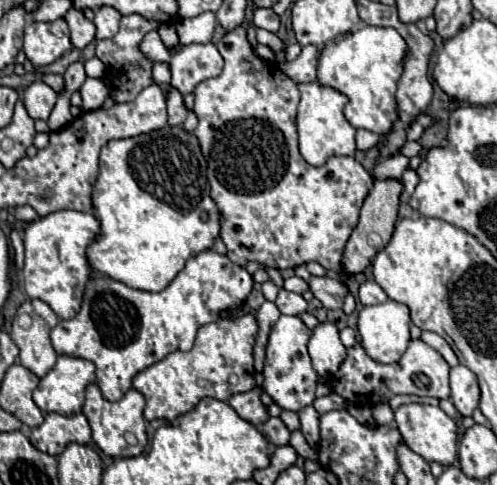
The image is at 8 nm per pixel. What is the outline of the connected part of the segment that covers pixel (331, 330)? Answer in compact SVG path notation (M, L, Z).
M320 322L310 336L308 354L312 358L312 366L322 378L330 378L346 358L346 348L340 342L340 334L336 324Z

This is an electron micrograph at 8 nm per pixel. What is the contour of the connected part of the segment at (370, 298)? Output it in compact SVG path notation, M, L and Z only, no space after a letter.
M362 282L360 284L360 290L358 290L358 298L364 306L370 306L370 304L380 304L380 302L386 302L388 296L384 294L384 290L376 284L376 282Z

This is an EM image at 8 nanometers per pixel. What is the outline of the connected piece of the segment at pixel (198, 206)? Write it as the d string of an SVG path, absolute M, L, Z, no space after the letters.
M164 126L134 138L110 140L100 154L100 174L94 184L92 202L102 232L88 248L88 262L96 272L132 288L148 292L164 290L184 268L184 264L202 250L212 248L220 234L222 214L216 202L210 198L206 158L200 152L198 138L178 126Z

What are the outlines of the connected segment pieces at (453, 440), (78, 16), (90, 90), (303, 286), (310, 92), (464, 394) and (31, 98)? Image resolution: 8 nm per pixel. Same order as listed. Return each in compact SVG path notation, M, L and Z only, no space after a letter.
M406 404L394 412L398 430L402 440L410 450L422 456L426 462L438 462L442 466L456 464L458 458L458 426L456 422L440 408L440 406L424 406L424 404Z
M70 8L64 16L64 20L70 26L70 40L76 48L84 48L86 44L90 44L94 40L94 24L76 8Z
M86 78L86 82L80 88L80 94L82 94L82 108L86 112L98 110L98 108L102 108L104 100L108 98L108 88L98 78Z
M292 276L292 278L286 278L286 280L284 280L284 288L302 294L302 292L308 290L308 282L304 282L304 280L298 278L298 276Z
M318 82L298 84L298 90L302 94L300 106L298 106L298 140L300 140L300 154L304 160L312 166L322 166L330 156L354 156L356 153L355 135L356 129L350 126L350 122L344 116L344 106L348 98L330 88L322 86Z
M458 364L450 368L450 388L452 388L452 402L462 416L472 416L480 402L480 388L478 378L472 370Z
M36 80L32 82L26 90L24 90L24 106L28 110L28 114L36 120L48 120L54 104L56 104L56 98L58 94L48 86L44 84L42 80Z

